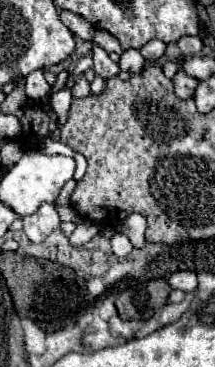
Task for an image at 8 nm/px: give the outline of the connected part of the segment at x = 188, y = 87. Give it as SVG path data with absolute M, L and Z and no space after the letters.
M182 71L176 73L176 77L174 77L174 89L176 89L176 97L178 99L190 99L194 95L196 87L198 87L196 79L190 79L188 75L182 75Z

